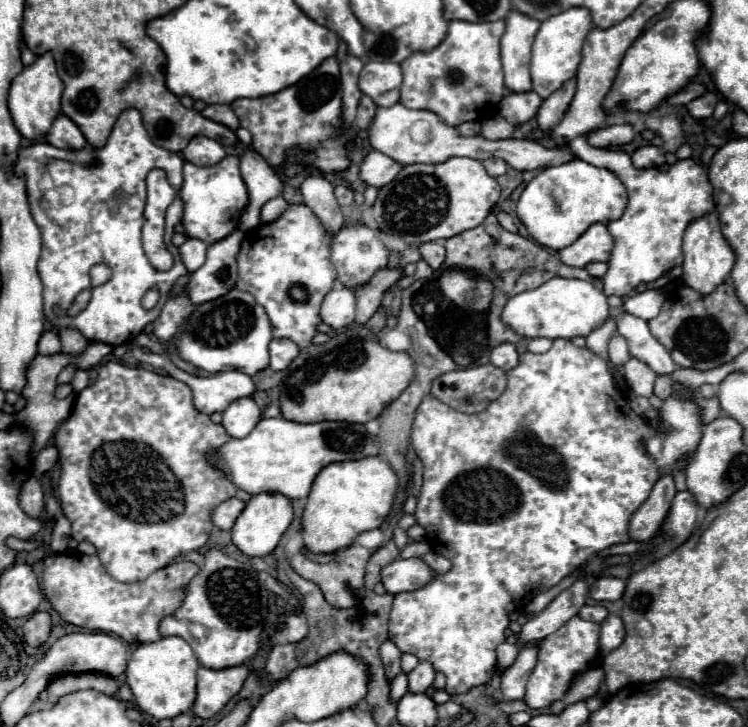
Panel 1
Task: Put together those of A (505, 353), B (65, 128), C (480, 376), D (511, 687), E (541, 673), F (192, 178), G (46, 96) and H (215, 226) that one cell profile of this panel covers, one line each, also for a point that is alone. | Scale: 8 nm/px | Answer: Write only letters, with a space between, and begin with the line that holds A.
A
B
C
D
E
F H
G

